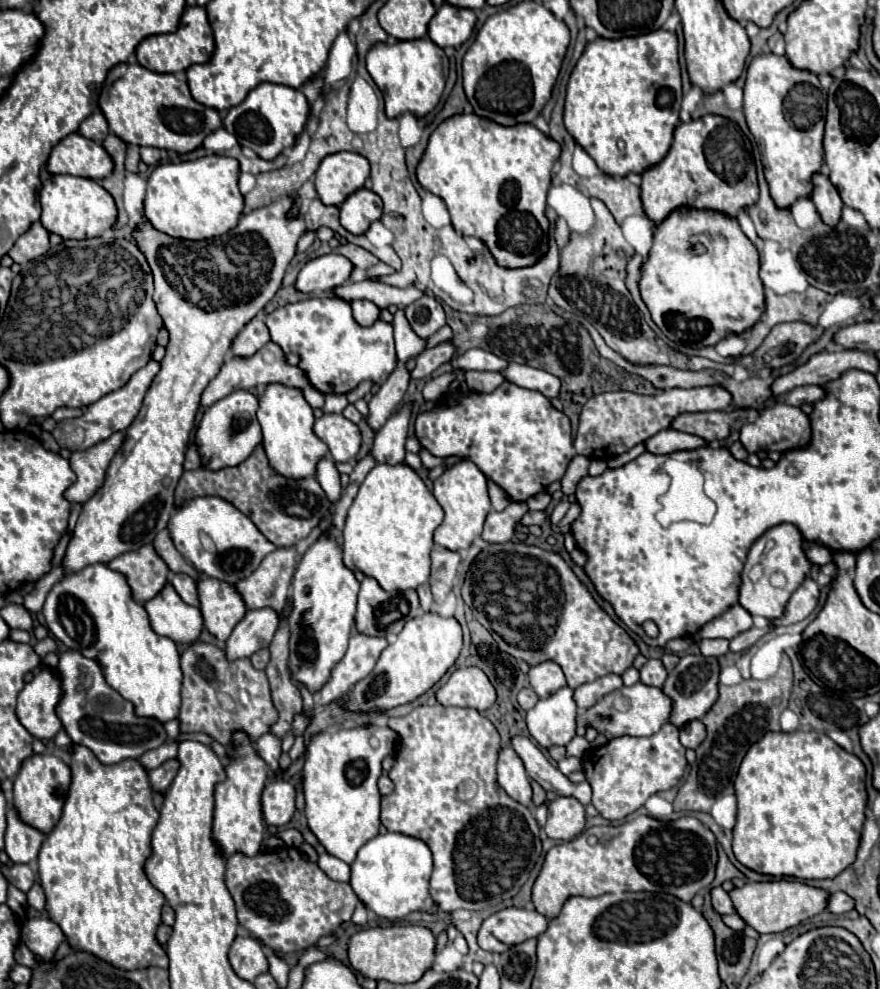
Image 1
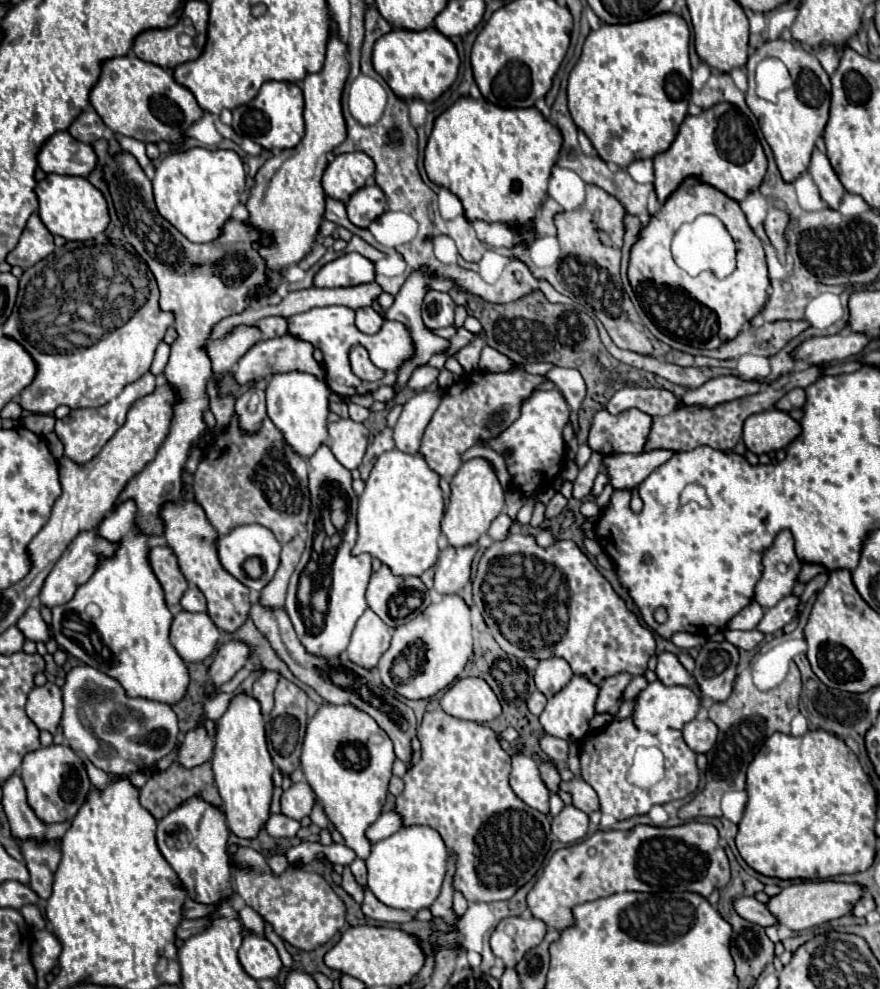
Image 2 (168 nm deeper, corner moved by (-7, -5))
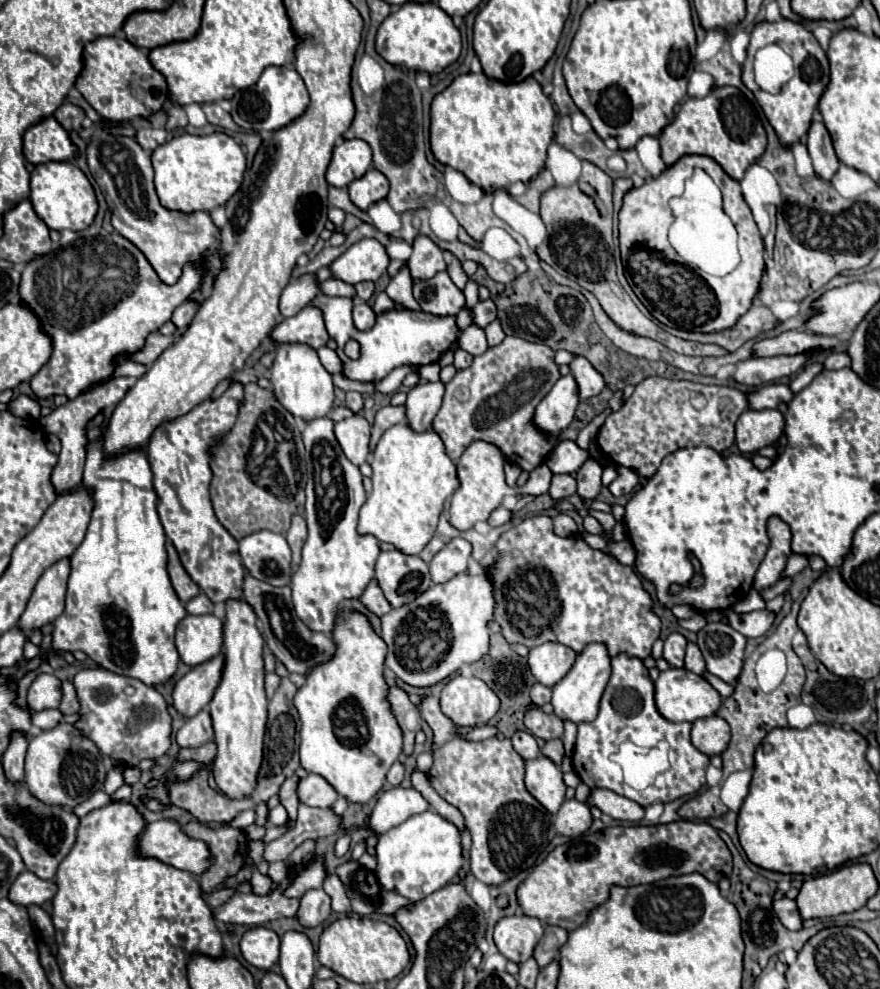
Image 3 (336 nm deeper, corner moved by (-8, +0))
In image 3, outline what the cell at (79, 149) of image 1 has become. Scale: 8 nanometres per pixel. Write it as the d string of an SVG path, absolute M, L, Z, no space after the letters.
M53 116L39 120L23 134L23 156L31 164L43 164L51 160L73 160L75 152L77 148L73 146L69 134Z

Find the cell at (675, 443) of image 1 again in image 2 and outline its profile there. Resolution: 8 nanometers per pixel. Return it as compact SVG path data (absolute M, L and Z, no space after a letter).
M652 449L646 453L638 455L610 455L604 457L604 463L608 465L608 475L614 485L614 489L632 489L631 509L634 512L640 512L643 503L640 499L637 488L656 467L666 463L674 455L672 449Z

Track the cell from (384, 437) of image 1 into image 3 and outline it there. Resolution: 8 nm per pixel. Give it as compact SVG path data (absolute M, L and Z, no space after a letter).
M419 382L407 394L407 422L415 432L431 428L435 414L441 408L441 396L445 392L443 382Z

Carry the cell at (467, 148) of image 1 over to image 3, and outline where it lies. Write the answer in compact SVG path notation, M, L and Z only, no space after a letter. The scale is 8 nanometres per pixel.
M479 74L457 76L431 104L431 150L435 158L463 172L485 192L507 190L513 182L529 182L545 168L547 148L555 136L553 102L529 76L523 84L503 84Z

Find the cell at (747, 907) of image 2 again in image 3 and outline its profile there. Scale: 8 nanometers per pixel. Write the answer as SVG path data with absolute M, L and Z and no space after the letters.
M789 898L775 900L773 910L785 928L789 928L789 930L801 930L803 928L803 920L799 920L799 910L795 908L795 900L789 900Z

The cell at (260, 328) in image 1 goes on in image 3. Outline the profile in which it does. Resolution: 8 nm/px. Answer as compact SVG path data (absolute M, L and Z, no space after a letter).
M303 274L299 278L293 278L283 294L281 294L281 304L279 310L285 318L295 316L301 308L309 306L311 300L319 294L319 282L315 278L315 274Z

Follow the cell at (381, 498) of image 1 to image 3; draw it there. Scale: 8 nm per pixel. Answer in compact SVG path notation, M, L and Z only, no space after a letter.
M399 422L381 436L381 440L375 446L375 452L369 458L369 464L373 468L373 476L371 476L373 492L359 512L359 532L373 534L377 540L389 542L405 554L413 554L413 556L419 554L435 534L437 520L443 510L443 502L447 500L447 494L453 494L459 488L455 462L447 456L443 440L433 430L415 432L407 422Z

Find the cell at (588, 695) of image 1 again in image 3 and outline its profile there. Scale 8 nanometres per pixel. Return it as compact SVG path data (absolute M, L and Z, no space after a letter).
M619 654L613 658L613 674L597 718L579 724L573 770L589 788L607 788L641 806L673 802L705 786L709 756L691 744L689 732L691 722L669 722L655 712L655 686L643 660Z

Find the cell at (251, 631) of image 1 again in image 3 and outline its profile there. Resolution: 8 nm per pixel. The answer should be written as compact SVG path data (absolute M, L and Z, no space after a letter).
M219 654L213 660L191 668L175 684L173 706L183 718L195 716L197 712L201 712L209 704L215 688L221 682L223 662L225 662L225 658L223 658L223 654Z

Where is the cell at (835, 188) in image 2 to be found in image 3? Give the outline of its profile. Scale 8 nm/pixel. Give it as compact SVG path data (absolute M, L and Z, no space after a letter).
M817 120L811 122L811 128L807 130L807 136L805 136L805 146L813 160L815 174L819 174L823 180L831 180L839 168L839 158L833 150L831 136L823 122L817 122Z

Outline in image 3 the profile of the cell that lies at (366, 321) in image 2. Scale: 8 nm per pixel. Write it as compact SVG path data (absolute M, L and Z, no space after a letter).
M357 304L353 306L353 324L359 330L369 330L375 324L375 312L369 304Z

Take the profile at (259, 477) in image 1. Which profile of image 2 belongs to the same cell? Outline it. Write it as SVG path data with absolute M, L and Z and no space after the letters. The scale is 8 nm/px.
M232 417L230 427L206 449L192 481L194 501L204 509L210 525L226 535L234 525L260 523L268 527L280 543L302 535L310 517L310 491L306 461L298 457L282 439L280 431L266 417L260 431L244 435Z

